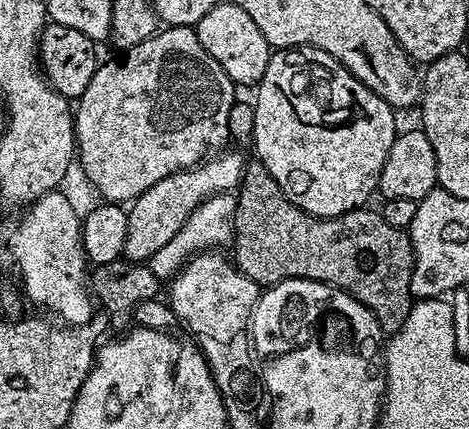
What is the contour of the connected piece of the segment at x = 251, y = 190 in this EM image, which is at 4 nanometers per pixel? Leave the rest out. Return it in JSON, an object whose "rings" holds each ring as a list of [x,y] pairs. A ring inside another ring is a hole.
{"rings":[[[247,162],[246,172],[236,191],[236,205],[233,262],[252,281],[263,288],[273,287],[285,279],[311,279],[317,283],[326,283],[346,291],[360,305],[364,305],[376,317],[383,332],[393,333],[404,325],[412,306],[410,282],[413,279],[414,255],[409,234],[401,227],[388,225],[377,210],[355,209],[342,215],[333,215],[331,219],[321,219],[318,215],[309,215],[300,209],[280,189],[278,182],[268,173],[263,163]]]}

